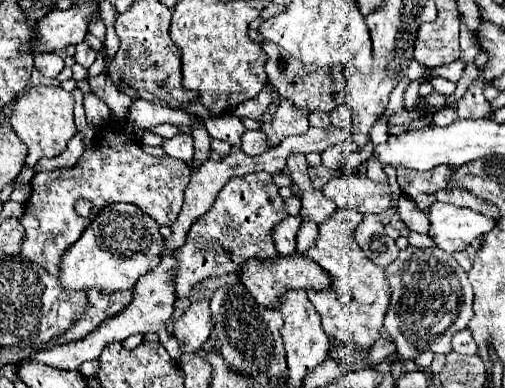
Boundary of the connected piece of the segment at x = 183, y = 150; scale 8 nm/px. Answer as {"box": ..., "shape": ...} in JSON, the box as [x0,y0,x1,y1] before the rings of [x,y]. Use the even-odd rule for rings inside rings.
{"box":[162,132,194,162],"shape":[[[184,132],[176,134],[170,140],[164,140],[162,148],[166,150],[168,156],[184,160],[184,162],[190,162],[194,158],[194,140],[190,134],[184,134]]]}

